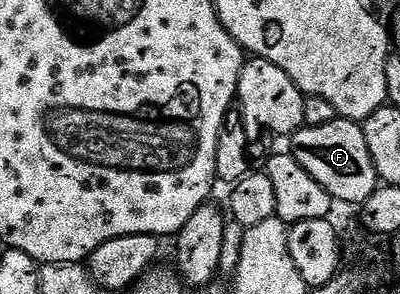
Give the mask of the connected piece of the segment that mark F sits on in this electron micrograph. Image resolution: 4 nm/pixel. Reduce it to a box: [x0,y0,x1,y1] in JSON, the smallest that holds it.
[289,119,381,207]

